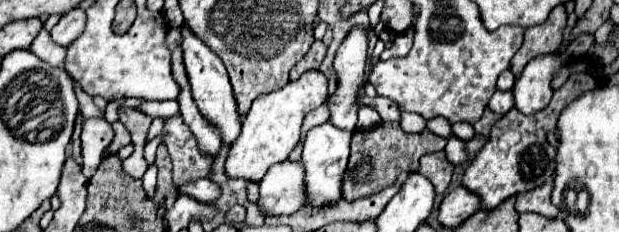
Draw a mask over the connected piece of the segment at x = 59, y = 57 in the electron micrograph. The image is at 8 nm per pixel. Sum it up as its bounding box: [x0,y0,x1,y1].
[30,28,66,70]

